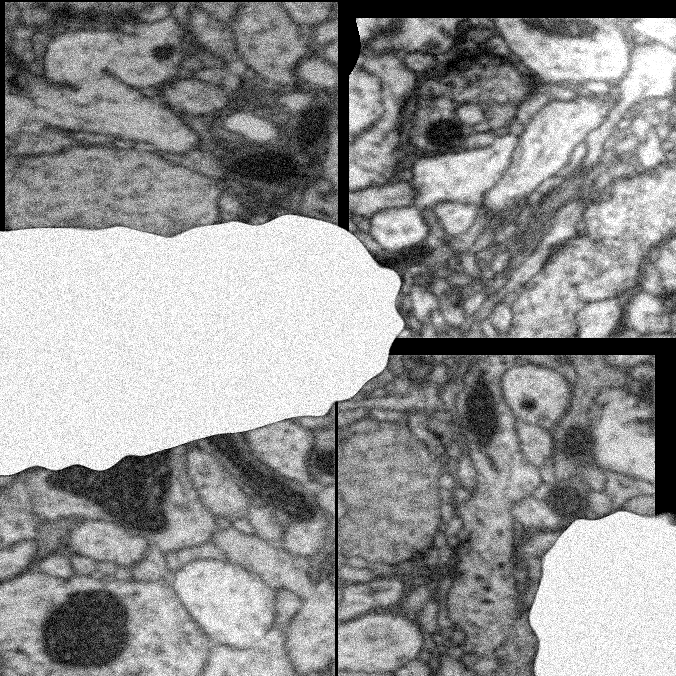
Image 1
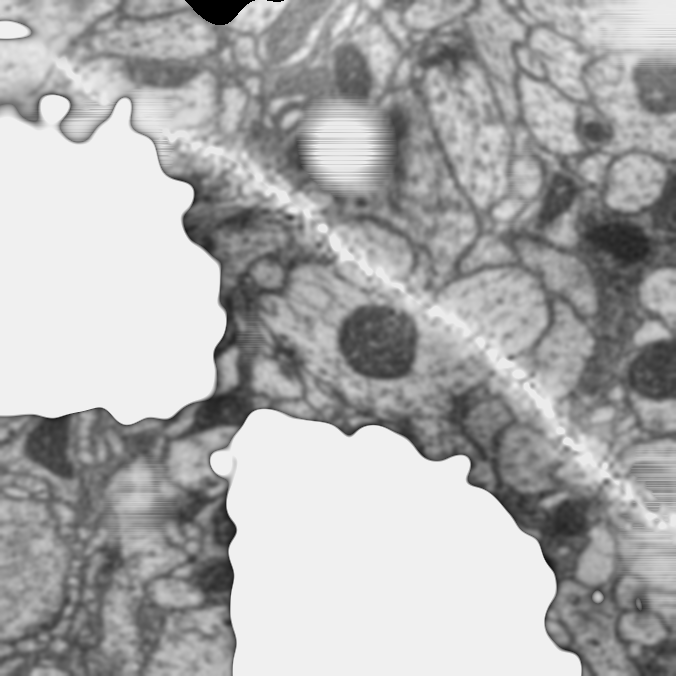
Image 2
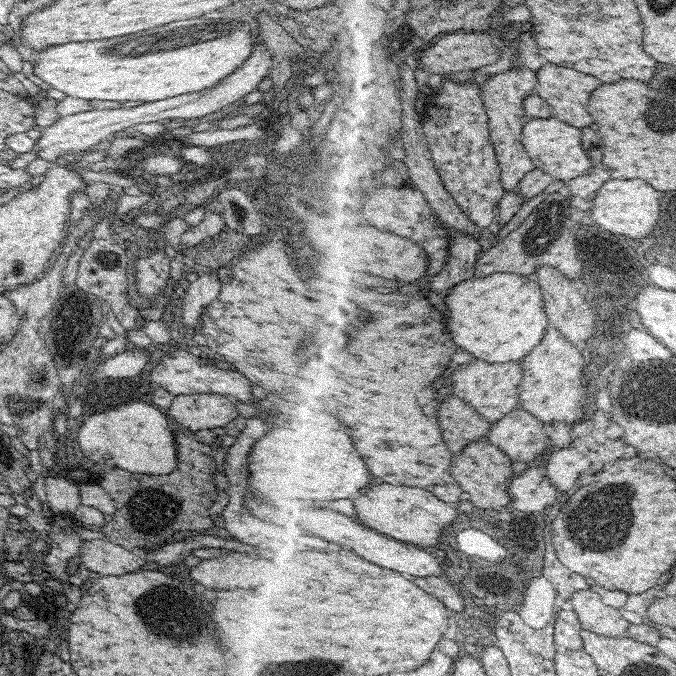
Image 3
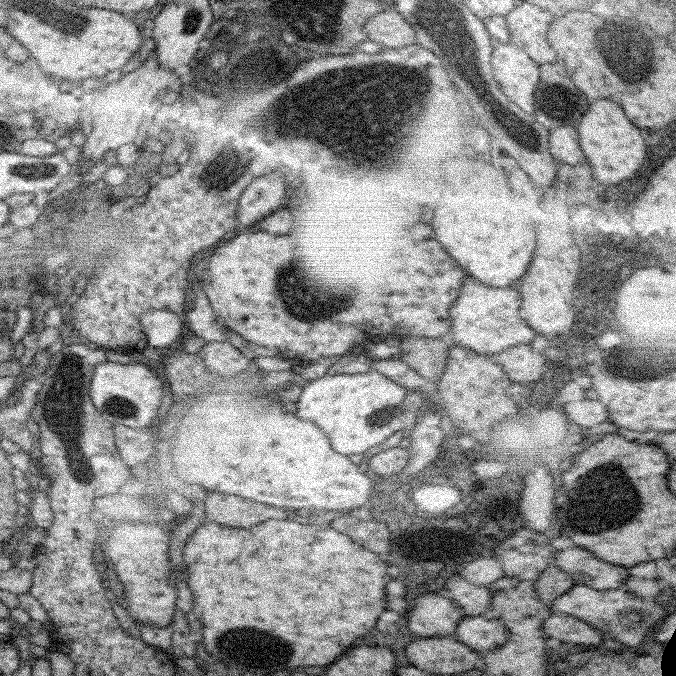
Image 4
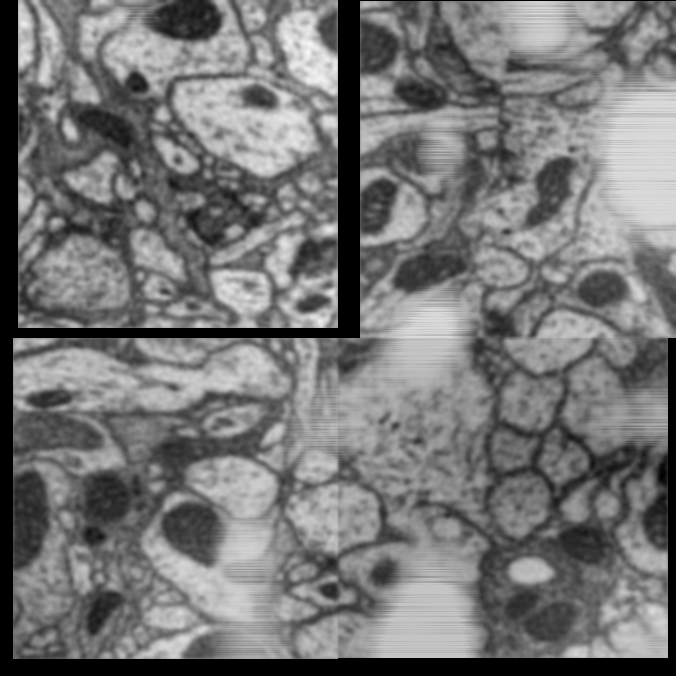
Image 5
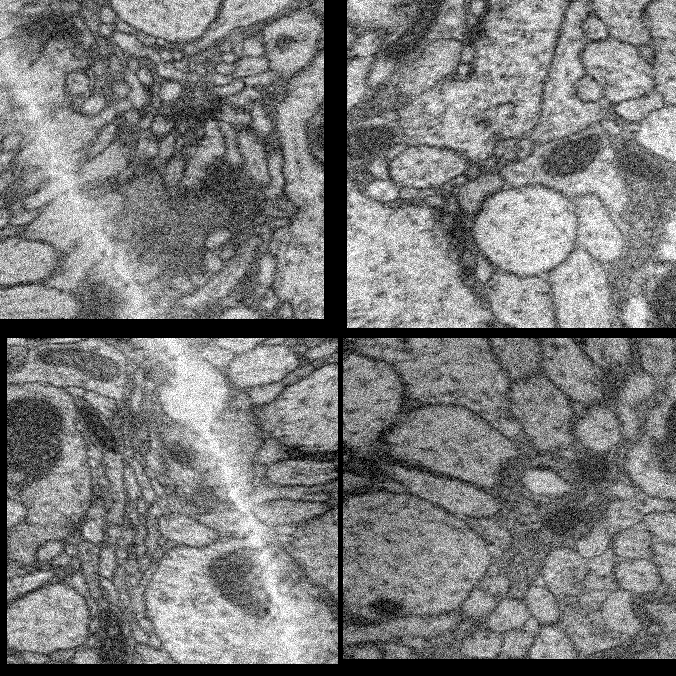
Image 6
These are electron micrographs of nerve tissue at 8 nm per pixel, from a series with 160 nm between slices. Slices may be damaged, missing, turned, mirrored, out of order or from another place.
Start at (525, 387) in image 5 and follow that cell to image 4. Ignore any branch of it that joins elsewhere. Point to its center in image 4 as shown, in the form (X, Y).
(486, 316)

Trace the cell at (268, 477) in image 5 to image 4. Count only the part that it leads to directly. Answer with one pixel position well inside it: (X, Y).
(129, 396)

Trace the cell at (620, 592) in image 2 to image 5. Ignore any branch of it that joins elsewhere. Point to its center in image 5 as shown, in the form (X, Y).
(630, 635)

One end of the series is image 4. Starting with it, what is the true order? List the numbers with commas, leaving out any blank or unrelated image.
4, 1, 2, 3, 6, 5

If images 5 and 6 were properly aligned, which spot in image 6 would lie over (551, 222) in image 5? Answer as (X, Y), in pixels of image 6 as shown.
(511, 114)

